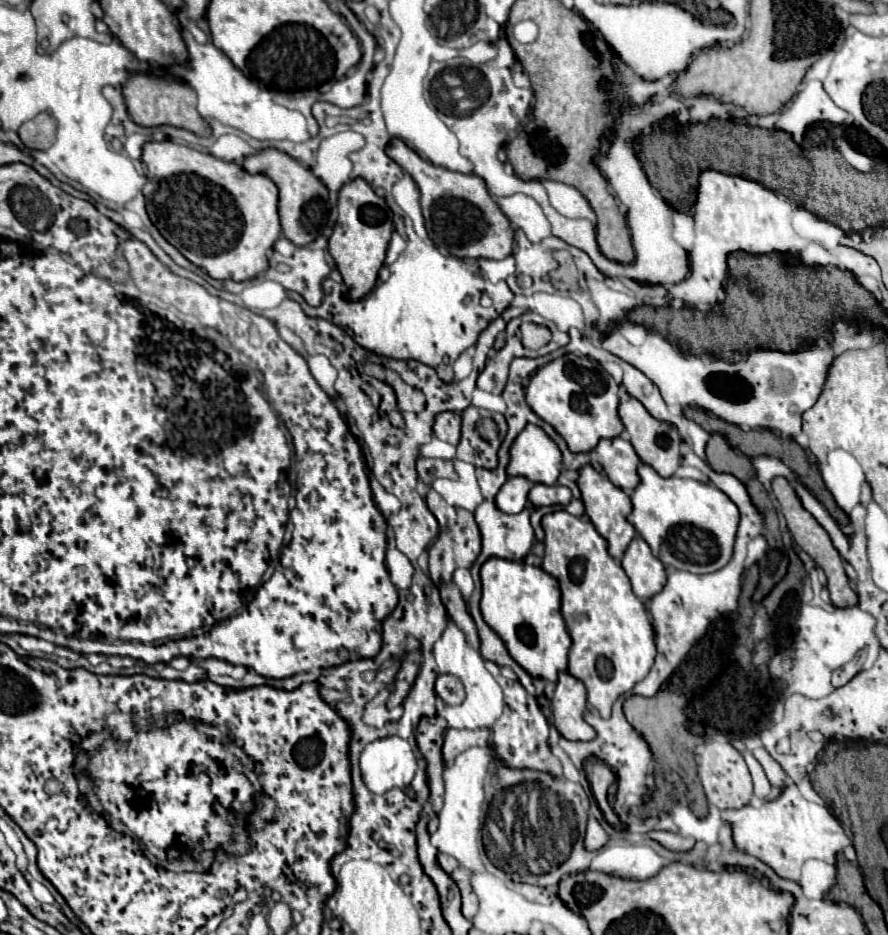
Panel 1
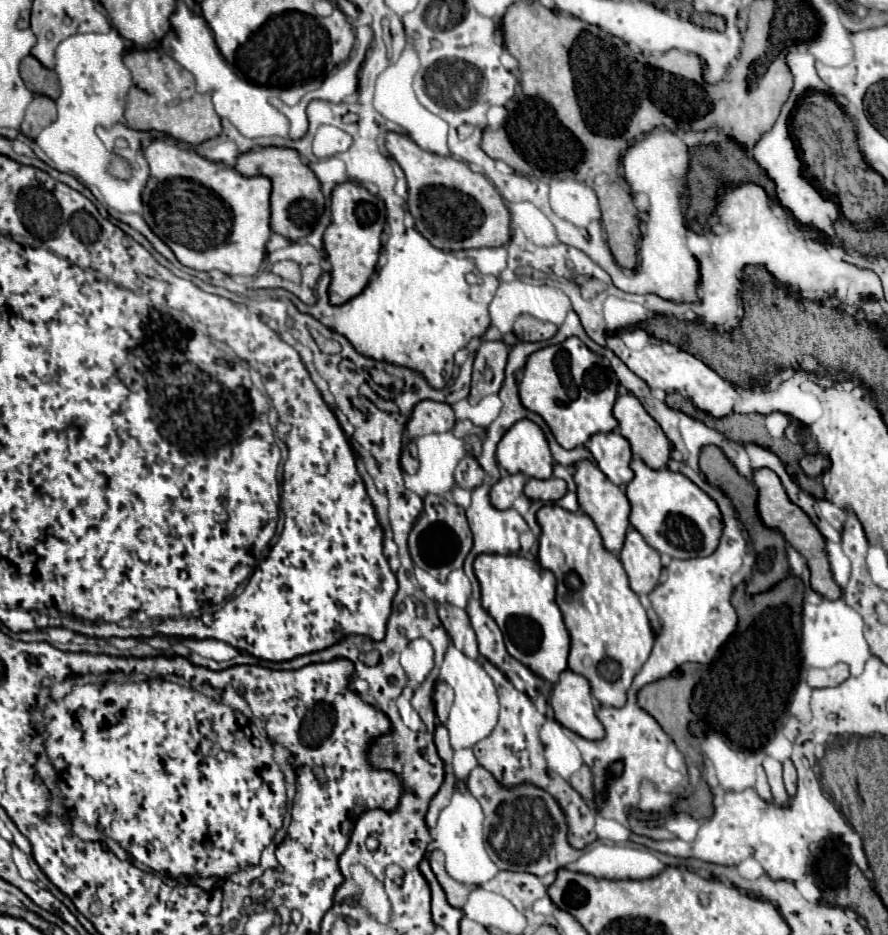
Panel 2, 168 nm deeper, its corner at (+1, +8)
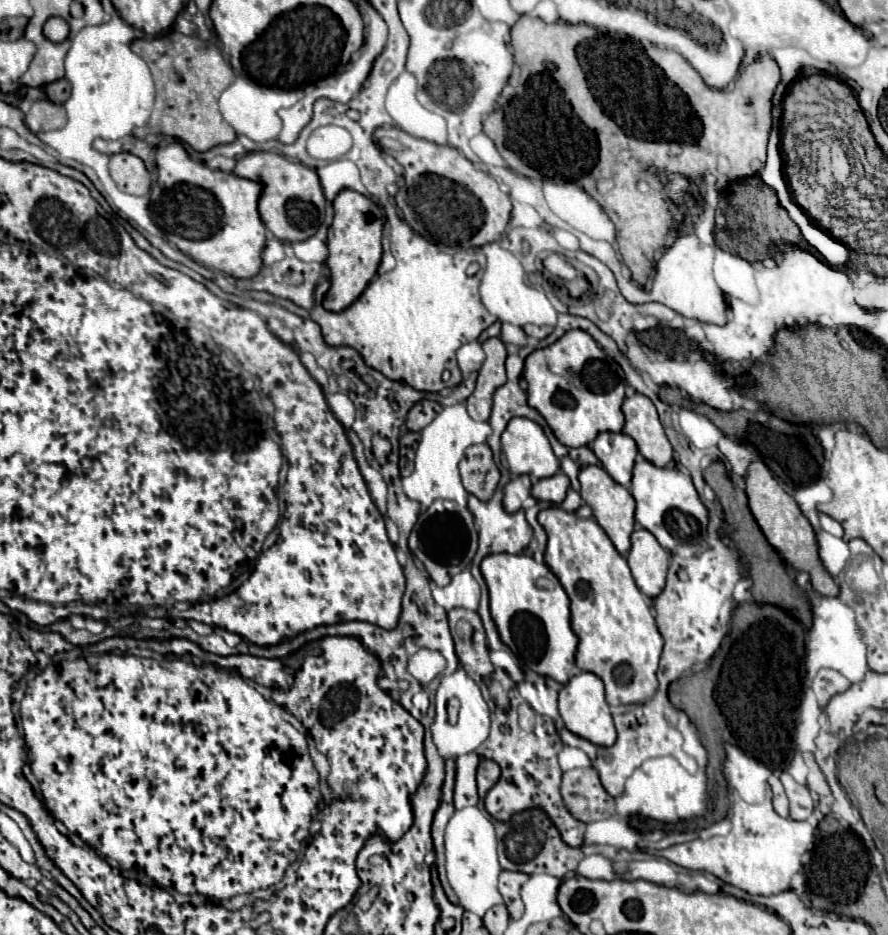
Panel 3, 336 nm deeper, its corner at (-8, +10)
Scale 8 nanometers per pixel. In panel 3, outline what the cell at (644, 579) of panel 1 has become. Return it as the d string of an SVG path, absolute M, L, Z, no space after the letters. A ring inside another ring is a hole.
M637 528L631 534L631 546L633 550L627 554L627 562L633 570L635 584L649 598L659 596L665 588L671 552L661 548L657 538L643 528Z

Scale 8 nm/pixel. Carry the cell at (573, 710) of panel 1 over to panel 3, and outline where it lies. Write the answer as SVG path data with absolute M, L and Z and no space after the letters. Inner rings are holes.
M579 672L575 674L565 686L563 690L559 692L559 714L565 722L565 726L593 742L593 744L599 744L599 746L611 746L615 744L615 738L617 738L617 732L615 732L615 726L613 726L613 718L611 718L611 710L609 710L609 704L605 702L605 694L603 694L603 682L599 676L591 674L591 672Z

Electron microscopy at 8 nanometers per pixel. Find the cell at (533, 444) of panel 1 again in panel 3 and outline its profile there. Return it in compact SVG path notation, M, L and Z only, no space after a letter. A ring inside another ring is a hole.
M515 418L507 424L501 446L511 474L547 478L559 470L559 458L553 454L543 428L529 418Z

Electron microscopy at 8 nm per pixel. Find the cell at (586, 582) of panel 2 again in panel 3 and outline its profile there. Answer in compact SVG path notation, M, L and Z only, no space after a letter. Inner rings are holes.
M551 506L539 512L539 522L547 532L545 564L563 584L571 600L571 626L579 638L575 664L597 674L605 684L605 696L611 706L619 704L639 704L649 700L657 690L657 666L663 650L663 638L655 626L651 606L643 592L637 588L627 560L615 550L613 542L595 518L579 518L573 512L565 512L559 506Z

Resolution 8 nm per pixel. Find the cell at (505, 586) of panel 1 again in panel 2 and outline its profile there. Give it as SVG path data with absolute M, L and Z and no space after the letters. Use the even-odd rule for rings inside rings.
M480 554L474 560L474 574L482 588L482 606L500 626L508 654L528 666L536 676L556 684L558 676L566 670L570 634L556 604L554 574L544 570L536 560L500 554Z

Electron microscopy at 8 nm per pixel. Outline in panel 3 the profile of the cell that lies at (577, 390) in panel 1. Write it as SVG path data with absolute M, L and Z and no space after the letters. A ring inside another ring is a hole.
M569 330L555 344L535 350L525 360L529 406L539 410L563 446L587 446L601 432L621 432L625 376L597 342L583 330Z

